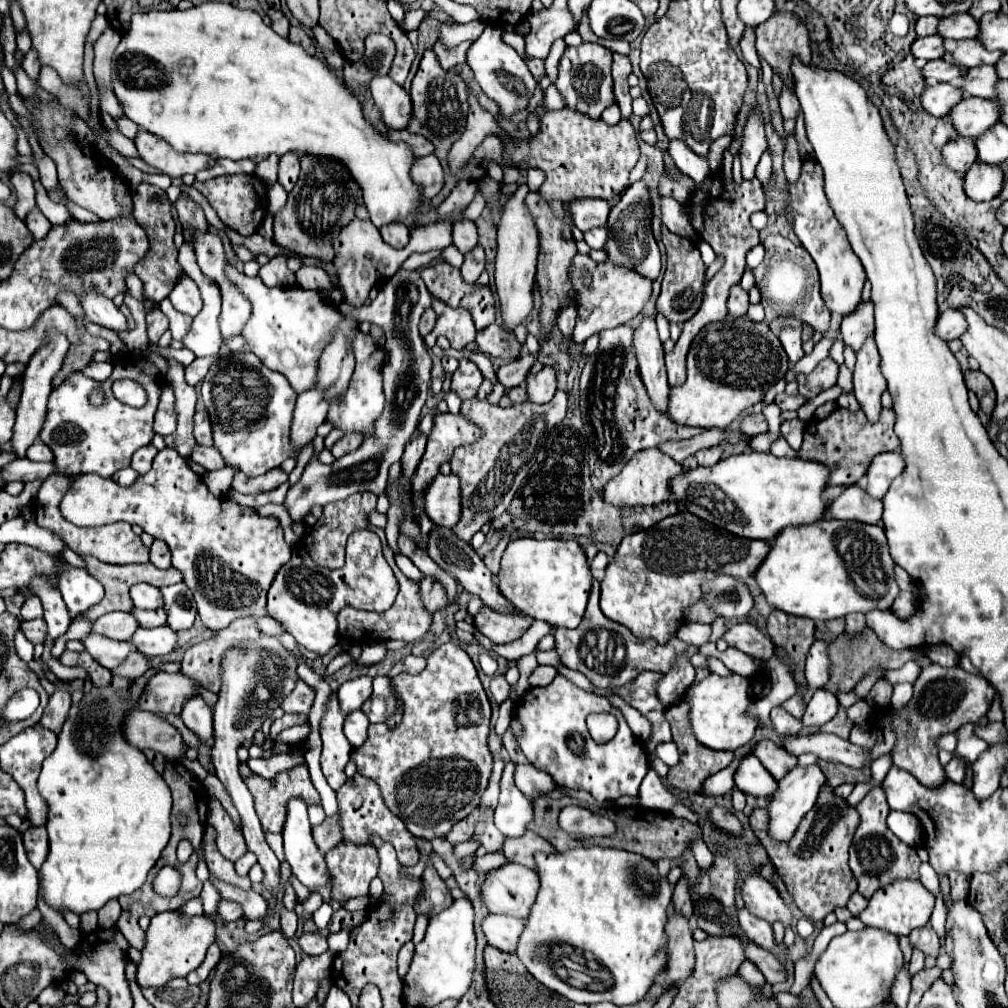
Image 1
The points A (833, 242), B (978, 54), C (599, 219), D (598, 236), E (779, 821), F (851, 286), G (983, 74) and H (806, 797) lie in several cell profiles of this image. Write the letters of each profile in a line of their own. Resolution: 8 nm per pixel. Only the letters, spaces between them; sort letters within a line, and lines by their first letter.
A F
B
C
D
E H
G

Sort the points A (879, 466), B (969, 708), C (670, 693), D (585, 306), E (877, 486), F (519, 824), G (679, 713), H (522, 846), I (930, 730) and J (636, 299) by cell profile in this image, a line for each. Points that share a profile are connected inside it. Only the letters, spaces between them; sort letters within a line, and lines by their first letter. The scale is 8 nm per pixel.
A E
B I
C
D J
F
G
H

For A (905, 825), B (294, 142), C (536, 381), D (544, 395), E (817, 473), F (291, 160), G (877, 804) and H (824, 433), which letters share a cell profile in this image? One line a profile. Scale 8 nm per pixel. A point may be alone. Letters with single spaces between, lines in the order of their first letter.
A
B
C D
E
F
G
H

